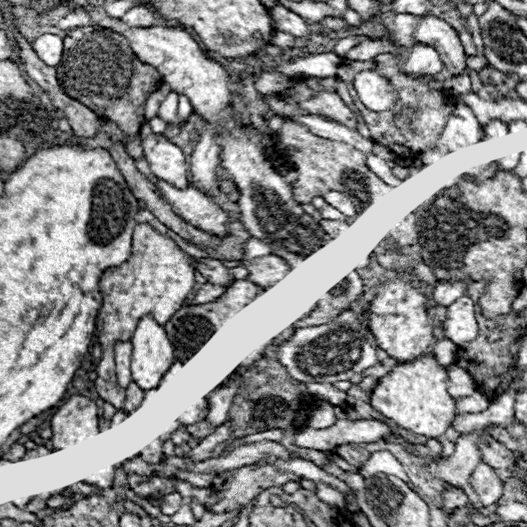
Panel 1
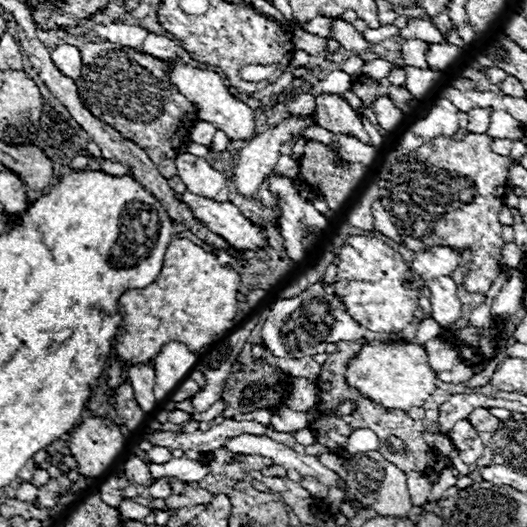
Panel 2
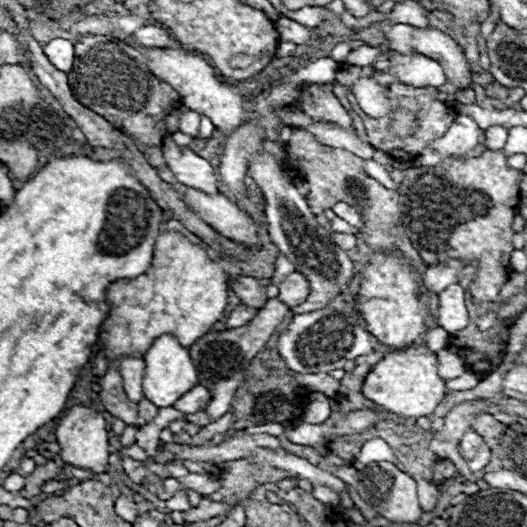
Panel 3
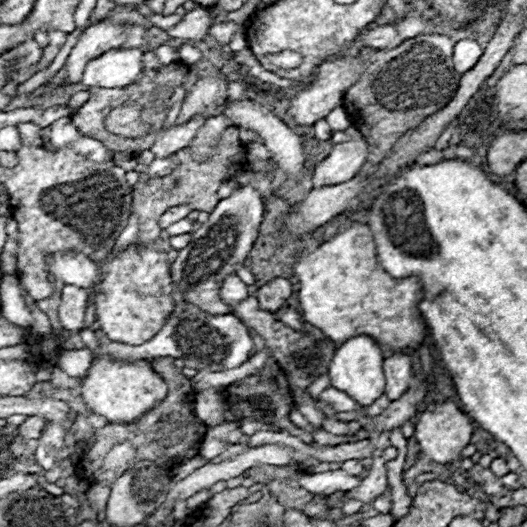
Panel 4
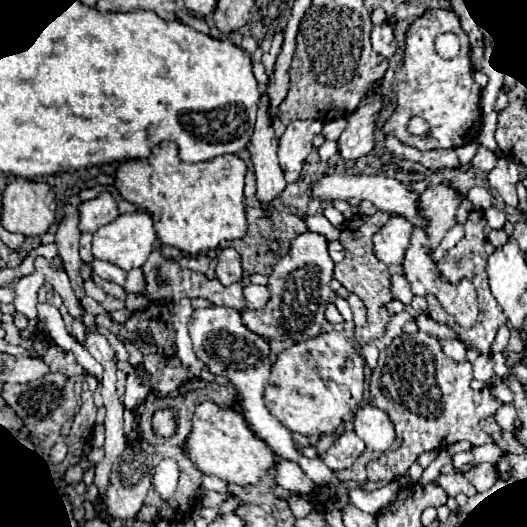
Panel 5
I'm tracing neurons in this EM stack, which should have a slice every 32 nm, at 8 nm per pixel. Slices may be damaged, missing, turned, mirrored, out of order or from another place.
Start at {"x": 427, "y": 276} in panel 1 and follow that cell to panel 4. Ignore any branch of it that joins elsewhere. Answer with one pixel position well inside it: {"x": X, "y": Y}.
{"x": 127, "y": 236}

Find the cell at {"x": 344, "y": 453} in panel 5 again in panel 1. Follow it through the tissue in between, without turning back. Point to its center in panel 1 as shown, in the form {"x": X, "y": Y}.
{"x": 460, "y": 325}

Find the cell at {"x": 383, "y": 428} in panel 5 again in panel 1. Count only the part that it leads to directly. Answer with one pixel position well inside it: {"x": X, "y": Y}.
{"x": 444, "y": 294}

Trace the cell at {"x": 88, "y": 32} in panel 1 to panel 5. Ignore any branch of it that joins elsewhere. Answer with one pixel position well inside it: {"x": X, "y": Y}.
{"x": 332, "y": 68}

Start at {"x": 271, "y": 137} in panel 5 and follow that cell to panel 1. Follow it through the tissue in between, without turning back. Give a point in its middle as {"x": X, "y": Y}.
{"x": 198, "y": 211}

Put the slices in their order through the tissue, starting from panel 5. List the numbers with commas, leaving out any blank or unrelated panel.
5, 4, 2, 3, 1

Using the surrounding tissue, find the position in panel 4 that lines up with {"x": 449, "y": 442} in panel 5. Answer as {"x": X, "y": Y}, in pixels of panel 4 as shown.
{"x": 13, "y": 202}

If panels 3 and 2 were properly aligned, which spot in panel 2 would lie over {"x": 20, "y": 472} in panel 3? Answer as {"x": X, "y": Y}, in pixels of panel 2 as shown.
{"x": 32, "y": 483}

